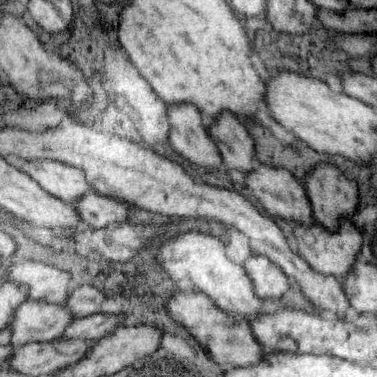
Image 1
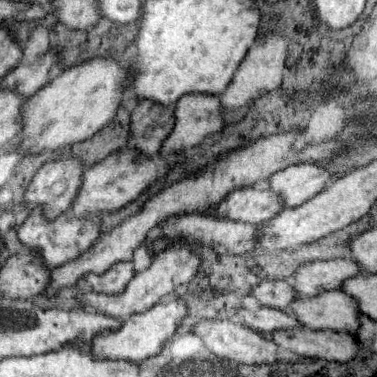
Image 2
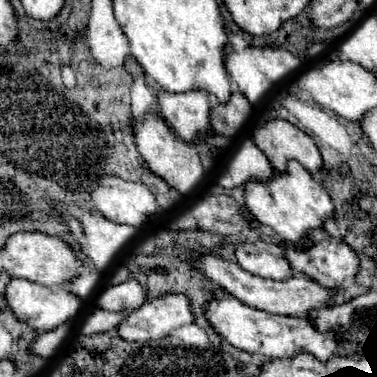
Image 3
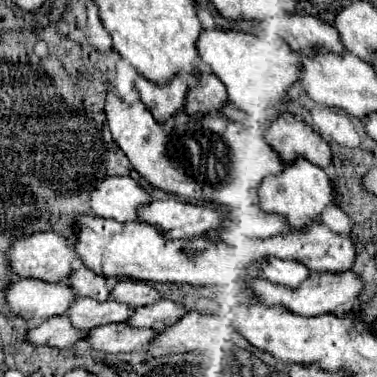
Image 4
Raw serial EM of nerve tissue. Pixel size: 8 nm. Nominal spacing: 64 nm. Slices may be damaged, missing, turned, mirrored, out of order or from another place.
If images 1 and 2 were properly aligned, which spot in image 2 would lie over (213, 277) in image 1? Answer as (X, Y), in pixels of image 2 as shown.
(164, 280)

